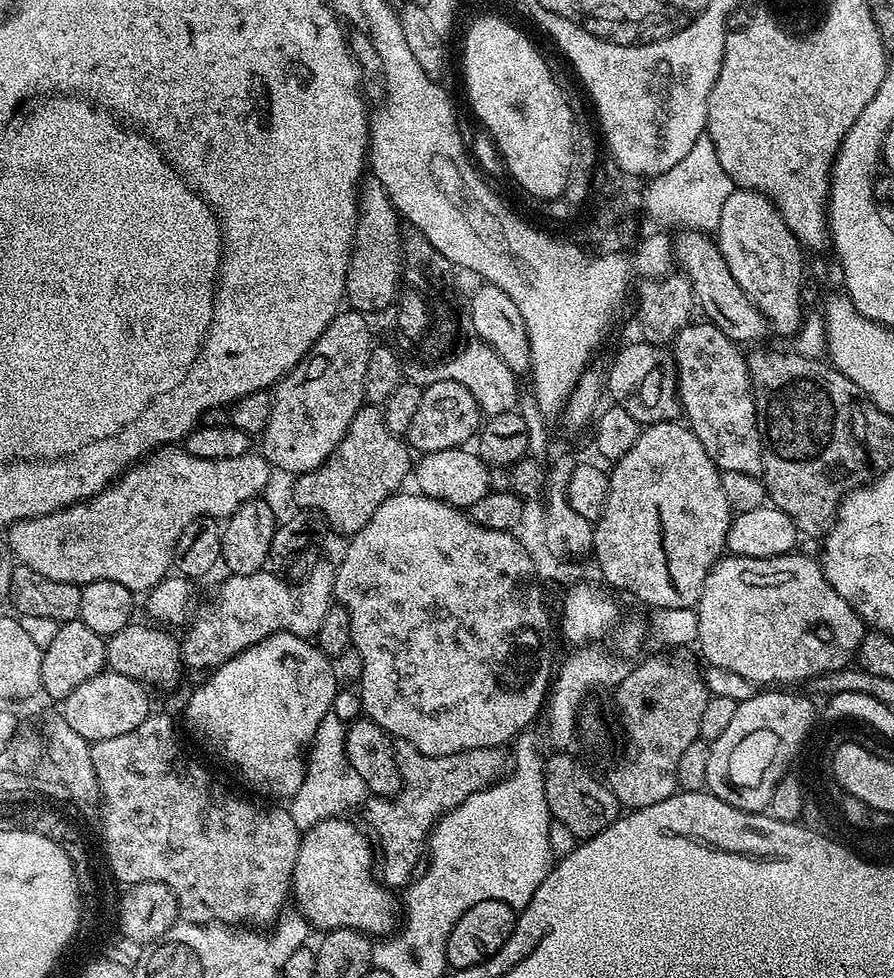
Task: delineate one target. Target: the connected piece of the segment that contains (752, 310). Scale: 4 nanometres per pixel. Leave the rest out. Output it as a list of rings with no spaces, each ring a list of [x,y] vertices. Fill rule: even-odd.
[[[695,230],[681,231],[674,240],[674,260],[679,271],[687,275],[693,288],[695,303],[699,310],[701,308],[704,311],[703,319],[707,323],[718,326],[722,334],[741,346],[747,346],[762,339],[764,335],[769,335],[768,320],[746,298],[742,288],[734,280],[734,275],[730,274],[730,267],[711,235]]]

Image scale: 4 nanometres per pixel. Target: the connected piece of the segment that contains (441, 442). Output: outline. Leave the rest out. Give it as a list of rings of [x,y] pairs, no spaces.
[[[436,381],[424,389],[422,402],[418,405],[414,422],[410,422],[406,440],[420,454],[450,450],[467,445],[479,433],[481,423],[480,406],[466,386],[462,386],[460,382]]]

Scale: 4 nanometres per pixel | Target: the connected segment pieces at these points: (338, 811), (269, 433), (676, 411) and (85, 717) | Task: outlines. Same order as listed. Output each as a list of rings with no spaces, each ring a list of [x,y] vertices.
[[[335,711],[328,712],[326,718],[318,726],[312,743],[306,753],[304,769],[304,785],[287,801],[286,807],[290,818],[294,818],[294,826],[302,830],[313,828],[318,822],[329,820],[335,816],[343,817],[351,808],[356,808],[369,799],[370,793],[347,757],[346,724],[336,717]]]
[[[341,310],[314,346],[271,389],[270,422],[262,437],[262,455],[273,469],[299,474],[318,467],[342,442],[354,414],[365,403],[366,362],[374,347],[369,317]]]
[[[628,344],[612,360],[612,365],[606,368],[606,392],[612,404],[622,406],[630,418],[637,420],[641,426],[657,424],[663,420],[676,420],[681,415],[680,395],[676,392],[676,360],[667,347],[659,344]]]
[[[105,670],[90,678],[90,682],[82,682],[62,702],[62,715],[67,725],[75,733],[89,742],[118,738],[118,734],[130,734],[150,715],[148,708],[149,689],[140,681],[130,678],[126,674],[118,674]]]

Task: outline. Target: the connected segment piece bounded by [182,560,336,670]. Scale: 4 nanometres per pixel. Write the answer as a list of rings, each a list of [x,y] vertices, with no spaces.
[[[318,561],[313,566],[312,573],[301,584],[287,584],[286,581],[279,580],[274,573],[268,571],[261,570],[245,576],[229,575],[228,580],[221,582],[220,589],[217,590],[216,597],[212,600],[212,605],[204,613],[201,611],[187,625],[188,633],[182,636],[182,660],[187,667],[189,664],[192,668],[215,670],[238,653],[245,652],[250,646],[279,632],[289,632],[305,638],[315,637],[318,626],[322,626],[322,618],[326,618],[326,610],[334,603],[336,569],[333,561]]]

